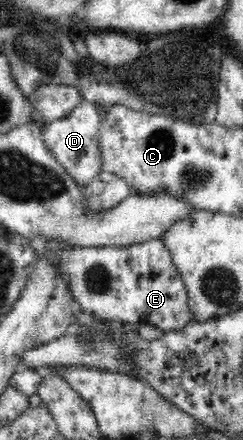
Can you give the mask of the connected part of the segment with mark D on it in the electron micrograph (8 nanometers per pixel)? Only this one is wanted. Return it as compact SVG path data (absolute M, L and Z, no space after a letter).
M83 100L67 116L53 119L50 125L41 125L45 146L65 167L74 181L83 188L90 185L96 176L102 175L102 152L99 144L100 121L98 109L92 103Z

